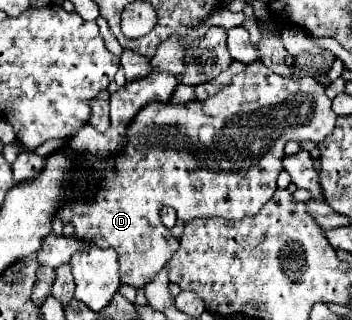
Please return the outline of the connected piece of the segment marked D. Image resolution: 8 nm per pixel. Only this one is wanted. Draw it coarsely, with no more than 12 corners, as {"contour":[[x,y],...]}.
{"contour":[[254,61],[220,93],[148,103],[114,171],[56,217],[138,289],[179,248],[160,223],[244,219],[288,141],[336,113]]}

